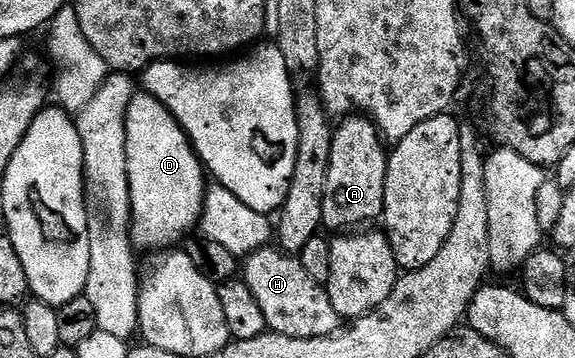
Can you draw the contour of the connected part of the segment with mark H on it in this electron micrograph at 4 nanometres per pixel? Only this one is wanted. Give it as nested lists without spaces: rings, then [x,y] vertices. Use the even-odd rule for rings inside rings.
[[[279,247],[249,253],[242,261],[242,279],[257,299],[271,332],[294,339],[314,339],[328,337],[341,328],[342,318],[334,311],[327,288],[303,270],[299,256],[285,253]]]

